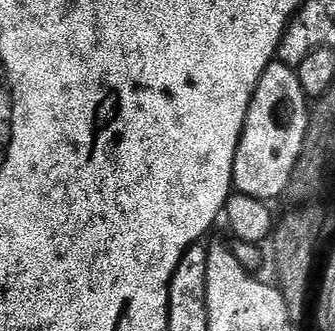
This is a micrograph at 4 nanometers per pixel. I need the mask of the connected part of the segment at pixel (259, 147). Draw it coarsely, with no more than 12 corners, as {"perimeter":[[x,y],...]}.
{"perimeter":[[270,63],[251,97],[233,186],[286,194],[310,100],[296,70]]}

